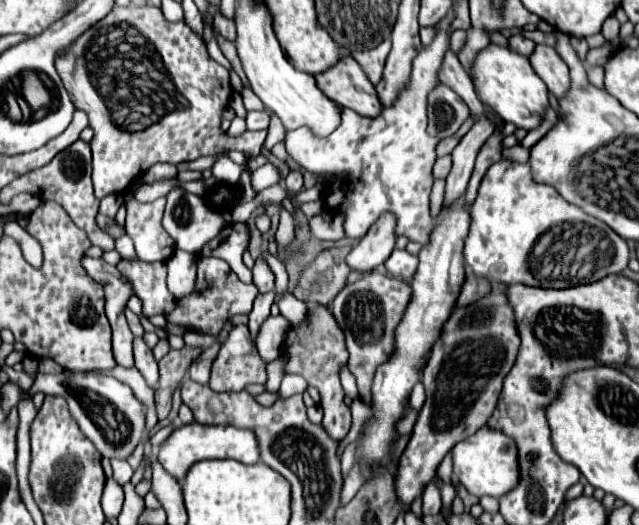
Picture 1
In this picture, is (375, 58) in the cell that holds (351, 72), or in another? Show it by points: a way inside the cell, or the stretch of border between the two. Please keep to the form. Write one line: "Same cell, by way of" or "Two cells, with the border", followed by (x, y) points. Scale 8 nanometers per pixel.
Two cells, with the border (351, 55), (363, 68), (367, 79), (375, 86)

